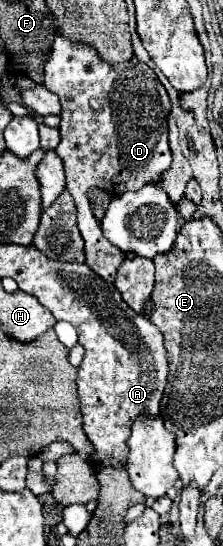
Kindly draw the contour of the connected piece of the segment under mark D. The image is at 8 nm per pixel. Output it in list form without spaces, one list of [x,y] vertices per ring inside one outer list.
[[[57,35],[53,41],[53,51],[45,63],[45,87],[53,91],[61,101],[61,143],[57,145],[57,155],[65,165],[67,191],[73,195],[77,208],[77,225],[85,241],[85,265],[89,265],[99,277],[113,283],[119,265],[125,259],[125,253],[111,245],[101,229],[95,223],[95,216],[87,199],[87,189],[97,187],[117,197],[125,191],[139,191],[147,183],[157,183],[165,171],[171,167],[171,151],[167,143],[167,115],[171,109],[169,97],[155,71],[141,63],[141,67],[131,67],[129,63],[109,65],[99,61],[99,55],[89,45],[69,41],[63,35]]]

